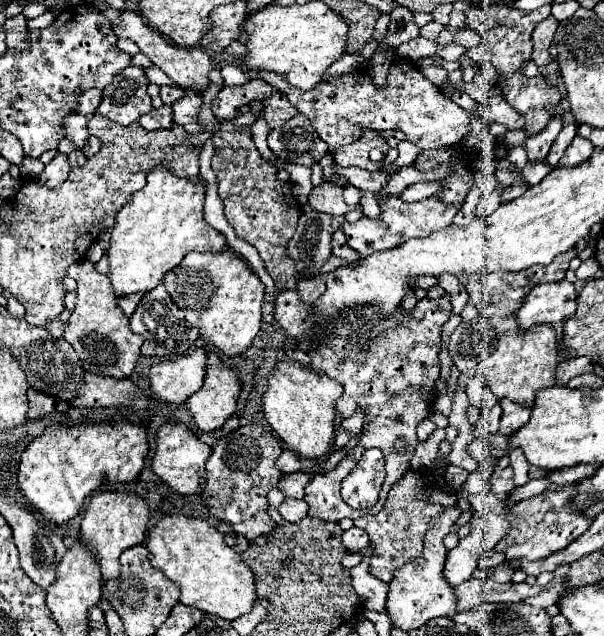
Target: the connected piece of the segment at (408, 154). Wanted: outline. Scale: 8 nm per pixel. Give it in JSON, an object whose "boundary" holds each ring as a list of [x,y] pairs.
{"boundary":[[[399,141],[397,149],[399,149],[399,157],[397,157],[397,165],[399,167],[413,165],[413,161],[417,159],[417,155],[421,153],[421,149],[417,149],[411,141]]]}

